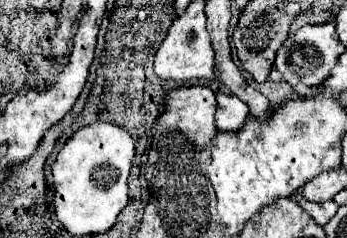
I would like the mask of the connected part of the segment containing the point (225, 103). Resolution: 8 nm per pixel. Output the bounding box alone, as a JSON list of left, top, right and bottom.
[216,93,250,133]

